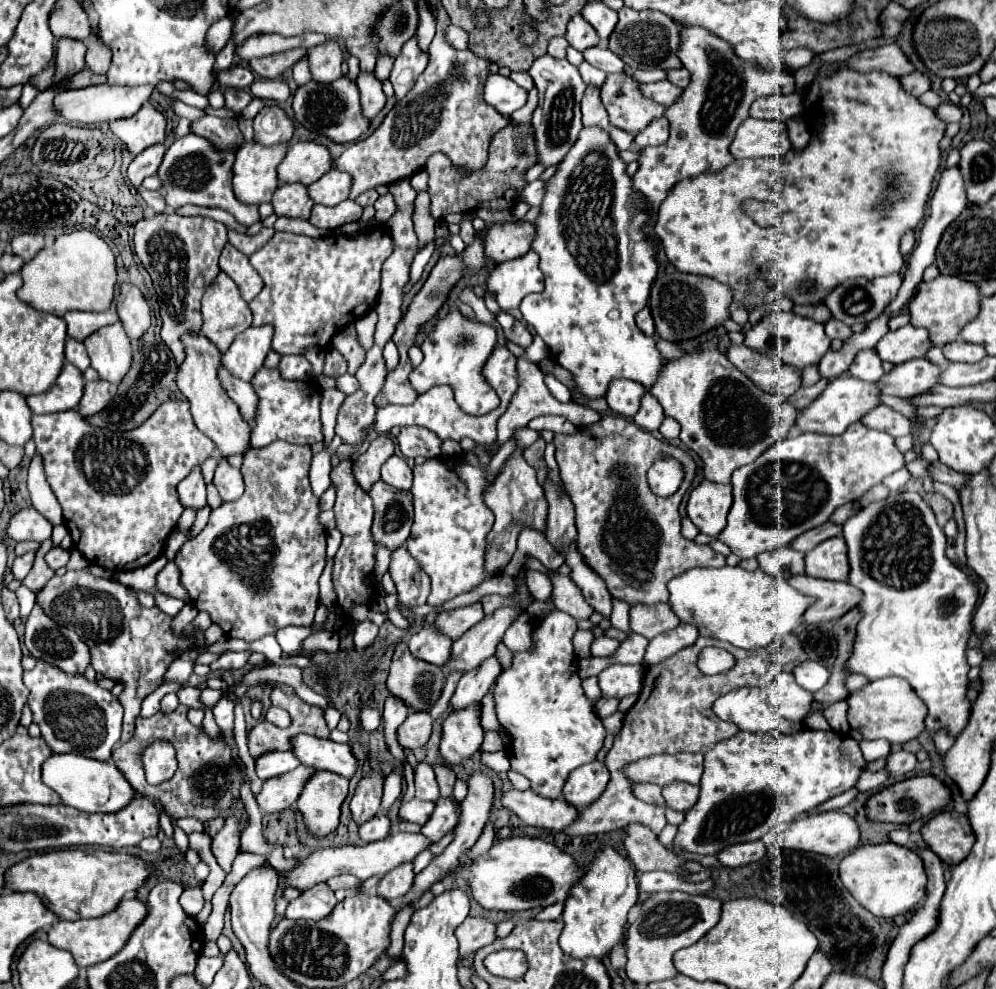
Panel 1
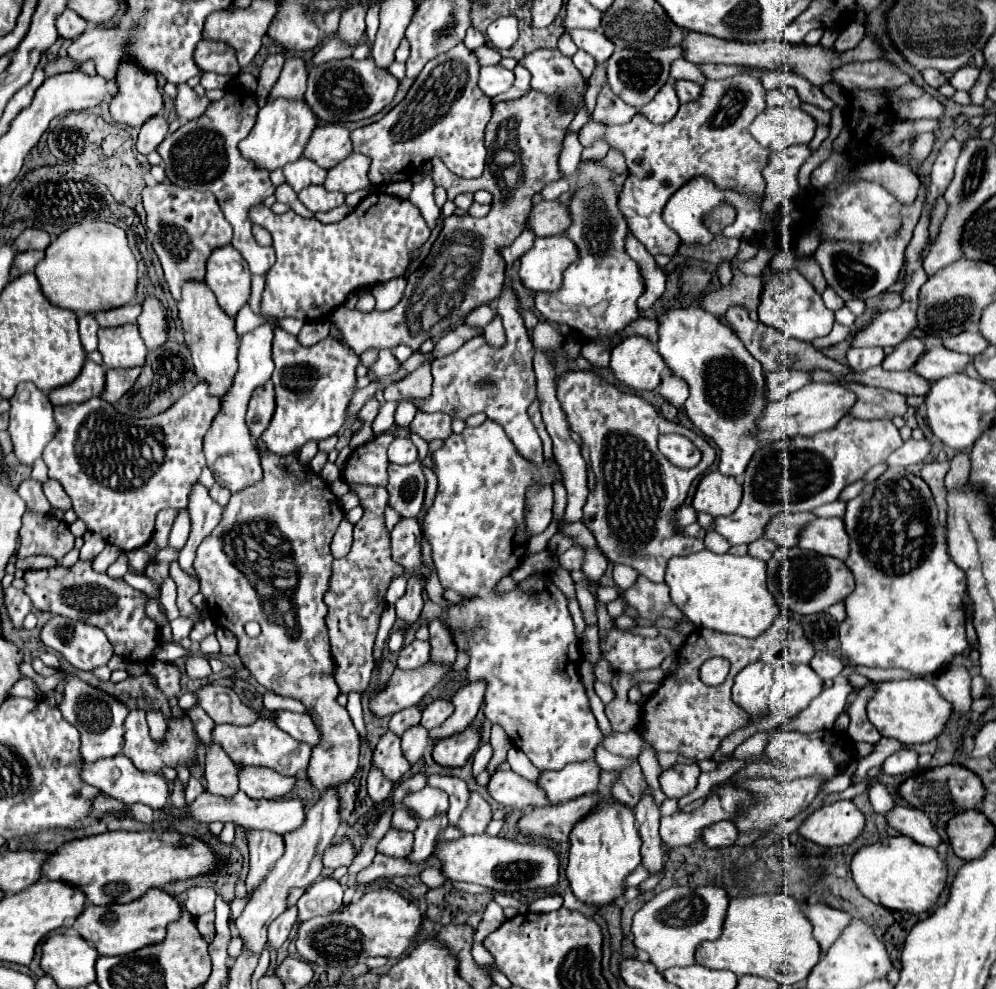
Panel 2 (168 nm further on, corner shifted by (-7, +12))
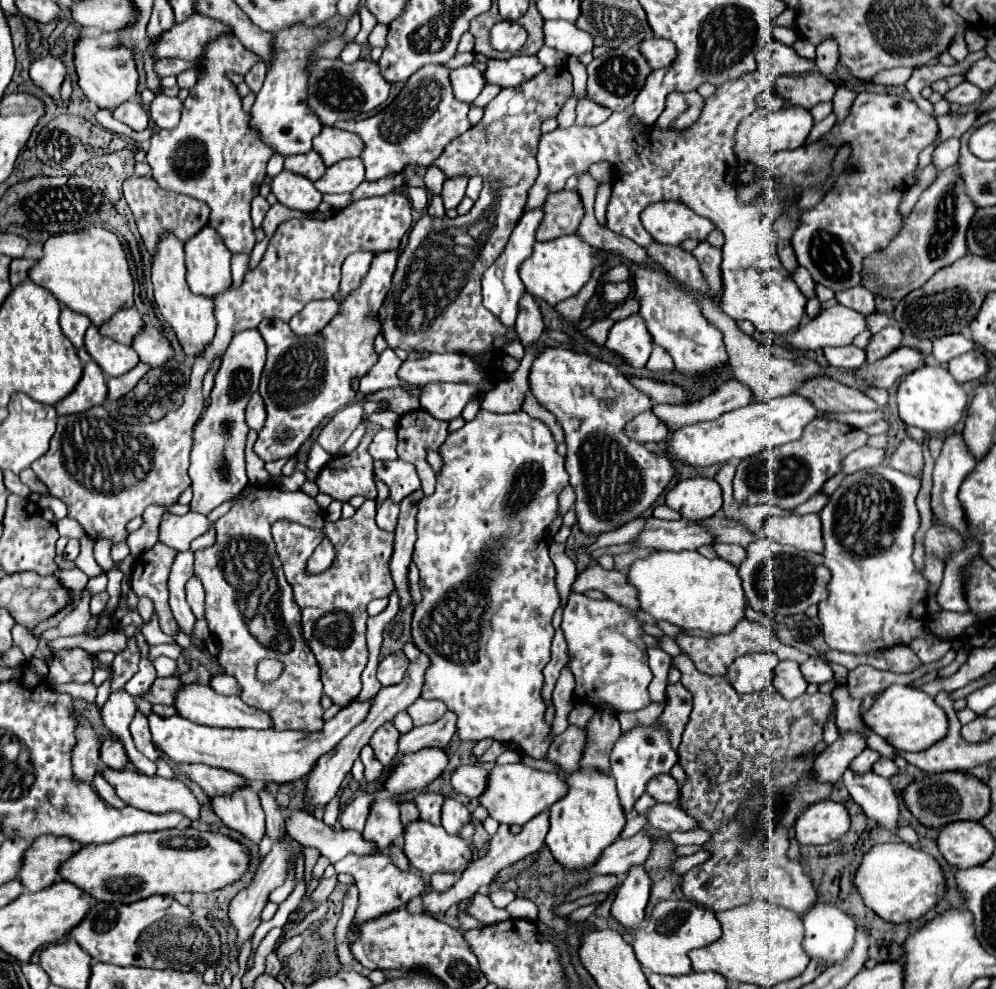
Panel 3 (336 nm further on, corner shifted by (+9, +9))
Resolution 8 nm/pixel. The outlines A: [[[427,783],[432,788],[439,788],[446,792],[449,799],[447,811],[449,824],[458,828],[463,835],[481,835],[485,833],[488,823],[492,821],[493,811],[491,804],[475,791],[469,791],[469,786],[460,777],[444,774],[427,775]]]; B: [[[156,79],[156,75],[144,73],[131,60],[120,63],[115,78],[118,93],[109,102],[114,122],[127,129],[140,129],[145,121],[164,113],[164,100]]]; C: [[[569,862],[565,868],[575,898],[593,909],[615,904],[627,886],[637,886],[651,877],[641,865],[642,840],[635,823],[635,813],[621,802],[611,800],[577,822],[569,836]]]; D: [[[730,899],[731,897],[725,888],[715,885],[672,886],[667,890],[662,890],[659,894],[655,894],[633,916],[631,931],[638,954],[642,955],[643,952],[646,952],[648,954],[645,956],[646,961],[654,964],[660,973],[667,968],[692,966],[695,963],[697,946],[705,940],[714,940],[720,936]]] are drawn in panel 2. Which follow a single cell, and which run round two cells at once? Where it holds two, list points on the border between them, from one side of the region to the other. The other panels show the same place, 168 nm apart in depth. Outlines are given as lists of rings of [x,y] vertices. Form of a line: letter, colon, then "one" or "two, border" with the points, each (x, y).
A: two, border (469, 791), (466, 806), (461, 811), (455, 825)
B: one
C: two, border (640, 865), (624, 881), (627, 885)
D: one

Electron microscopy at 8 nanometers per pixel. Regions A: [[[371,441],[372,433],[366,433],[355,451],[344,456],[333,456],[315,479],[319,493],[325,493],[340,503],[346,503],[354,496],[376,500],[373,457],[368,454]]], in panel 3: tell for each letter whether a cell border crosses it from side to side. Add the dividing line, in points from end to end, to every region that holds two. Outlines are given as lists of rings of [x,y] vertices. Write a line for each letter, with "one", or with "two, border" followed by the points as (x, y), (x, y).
A: one

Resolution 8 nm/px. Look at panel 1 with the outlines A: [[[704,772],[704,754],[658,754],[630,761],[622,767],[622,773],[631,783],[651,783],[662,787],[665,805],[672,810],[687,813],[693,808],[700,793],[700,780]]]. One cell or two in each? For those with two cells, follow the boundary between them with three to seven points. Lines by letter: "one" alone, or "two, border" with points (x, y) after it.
A: two, border (699, 785), (674, 780), (661, 786)

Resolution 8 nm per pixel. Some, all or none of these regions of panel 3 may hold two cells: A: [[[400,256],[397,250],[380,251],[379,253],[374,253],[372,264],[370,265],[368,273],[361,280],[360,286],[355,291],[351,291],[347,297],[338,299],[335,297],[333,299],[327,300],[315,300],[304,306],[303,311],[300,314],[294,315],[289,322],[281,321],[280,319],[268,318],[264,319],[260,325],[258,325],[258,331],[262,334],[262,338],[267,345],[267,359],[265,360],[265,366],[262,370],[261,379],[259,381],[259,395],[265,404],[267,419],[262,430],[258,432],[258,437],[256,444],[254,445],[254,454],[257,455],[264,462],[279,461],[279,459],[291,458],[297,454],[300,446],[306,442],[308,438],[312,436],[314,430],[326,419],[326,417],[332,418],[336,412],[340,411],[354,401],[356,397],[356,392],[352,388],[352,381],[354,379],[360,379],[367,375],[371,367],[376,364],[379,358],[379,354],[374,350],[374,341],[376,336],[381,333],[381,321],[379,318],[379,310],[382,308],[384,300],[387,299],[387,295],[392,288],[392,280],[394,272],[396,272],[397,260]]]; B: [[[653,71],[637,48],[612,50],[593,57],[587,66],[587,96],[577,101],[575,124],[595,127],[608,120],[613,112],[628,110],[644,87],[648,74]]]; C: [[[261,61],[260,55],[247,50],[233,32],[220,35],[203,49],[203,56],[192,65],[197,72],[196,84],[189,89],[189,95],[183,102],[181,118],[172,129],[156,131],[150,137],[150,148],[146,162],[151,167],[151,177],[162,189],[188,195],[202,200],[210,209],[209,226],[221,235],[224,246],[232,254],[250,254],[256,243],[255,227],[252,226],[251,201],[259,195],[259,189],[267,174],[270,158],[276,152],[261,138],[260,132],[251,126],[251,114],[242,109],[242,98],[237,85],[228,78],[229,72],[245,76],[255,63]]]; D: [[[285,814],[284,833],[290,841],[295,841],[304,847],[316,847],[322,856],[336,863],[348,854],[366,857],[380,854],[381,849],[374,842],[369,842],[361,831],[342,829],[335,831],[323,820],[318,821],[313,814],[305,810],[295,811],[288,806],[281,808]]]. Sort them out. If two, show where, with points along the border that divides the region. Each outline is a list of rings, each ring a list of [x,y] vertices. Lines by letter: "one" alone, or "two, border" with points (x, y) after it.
A: two, border (339, 299), (338, 312), (320, 330), (313, 334), (296, 334), (289, 328), (288, 322)
B: two, border (586, 96), (606, 106), (612, 112)
C: one
D: one

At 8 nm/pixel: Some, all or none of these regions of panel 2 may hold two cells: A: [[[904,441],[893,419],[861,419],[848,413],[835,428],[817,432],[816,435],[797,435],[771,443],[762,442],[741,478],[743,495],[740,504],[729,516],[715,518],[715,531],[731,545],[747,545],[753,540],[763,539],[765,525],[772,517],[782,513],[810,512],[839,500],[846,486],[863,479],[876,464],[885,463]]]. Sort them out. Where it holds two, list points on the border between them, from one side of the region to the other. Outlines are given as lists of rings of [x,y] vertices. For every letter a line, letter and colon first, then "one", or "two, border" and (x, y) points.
A: one

